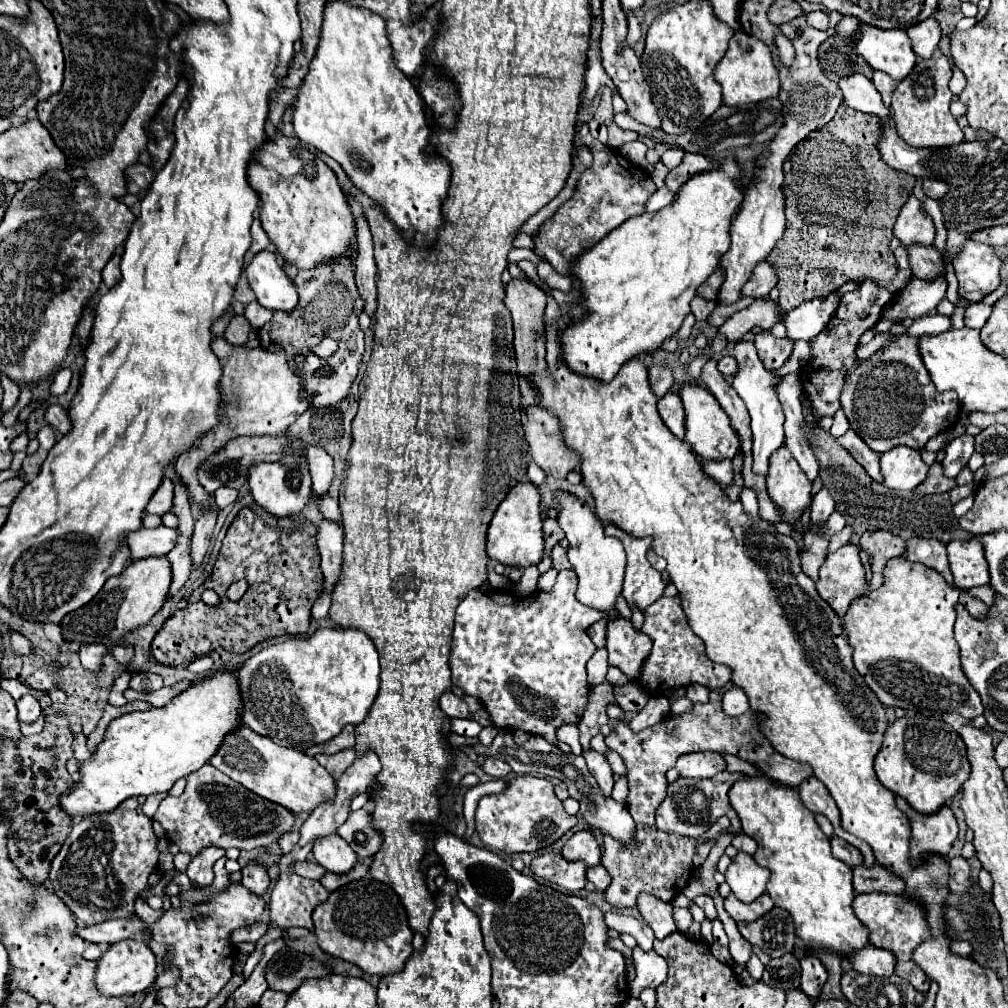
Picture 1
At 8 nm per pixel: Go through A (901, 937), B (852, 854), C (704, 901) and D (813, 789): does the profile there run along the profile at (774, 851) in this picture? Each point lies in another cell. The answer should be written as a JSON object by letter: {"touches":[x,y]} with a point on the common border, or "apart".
{"A":{"touches":[859,919]},"B":{"touches":[837,858]},"C":"apart","D":{"touches":[804,802]}}

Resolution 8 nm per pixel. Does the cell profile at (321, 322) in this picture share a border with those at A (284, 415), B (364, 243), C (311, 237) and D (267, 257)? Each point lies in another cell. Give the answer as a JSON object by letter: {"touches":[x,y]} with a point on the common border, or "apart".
{"A":{"touches":[276,351]},"B":{"touches":[356,286]},"C":{"touches":[320,264]},"D":{"touches":[294,287]}}

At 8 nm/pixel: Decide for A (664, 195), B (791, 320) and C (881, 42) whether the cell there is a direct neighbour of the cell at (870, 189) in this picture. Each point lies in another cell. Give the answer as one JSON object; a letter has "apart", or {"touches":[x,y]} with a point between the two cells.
{"A":"apart","B":{"touches":[811,300]},"C":"apart"}

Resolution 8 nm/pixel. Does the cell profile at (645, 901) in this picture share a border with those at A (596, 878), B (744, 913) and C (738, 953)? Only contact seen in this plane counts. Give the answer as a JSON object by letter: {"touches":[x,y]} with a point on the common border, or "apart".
{"A":"apart","B":"apart","C":"apart"}

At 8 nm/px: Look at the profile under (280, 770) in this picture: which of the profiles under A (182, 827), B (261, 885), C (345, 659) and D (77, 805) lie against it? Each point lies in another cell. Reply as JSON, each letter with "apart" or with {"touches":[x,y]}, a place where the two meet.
{"A":{"touches":[251,790]},"B":"apart","C":{"touches":[270,738]},"D":{"touches":[223,739]}}

